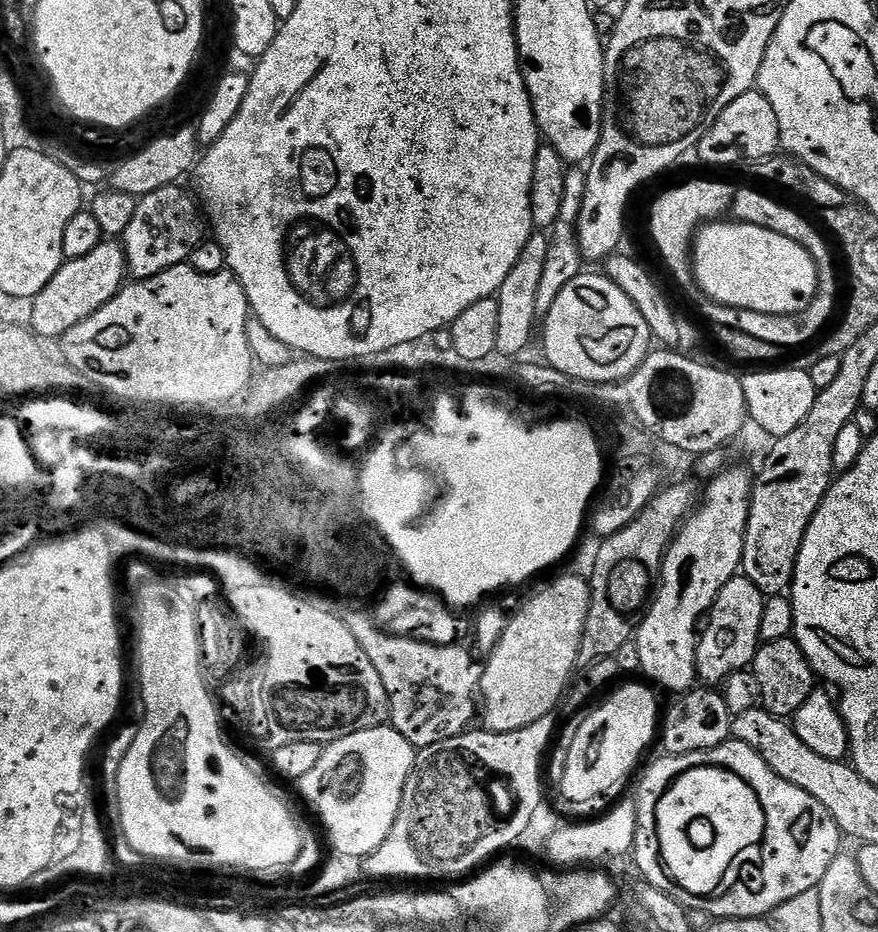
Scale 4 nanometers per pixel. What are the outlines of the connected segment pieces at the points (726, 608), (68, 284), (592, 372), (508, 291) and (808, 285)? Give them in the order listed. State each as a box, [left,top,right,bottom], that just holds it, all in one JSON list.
[[696,574,765,685],[31,239,128,338],[542,274,653,384],[496,232,549,356],[692,222,816,316]]

